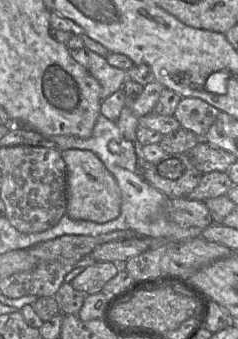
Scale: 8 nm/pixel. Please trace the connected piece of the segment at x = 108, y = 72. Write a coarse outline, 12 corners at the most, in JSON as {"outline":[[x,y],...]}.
{"outline":[[86,47],[70,54],[100,83],[102,101],[122,89],[127,71]]}

